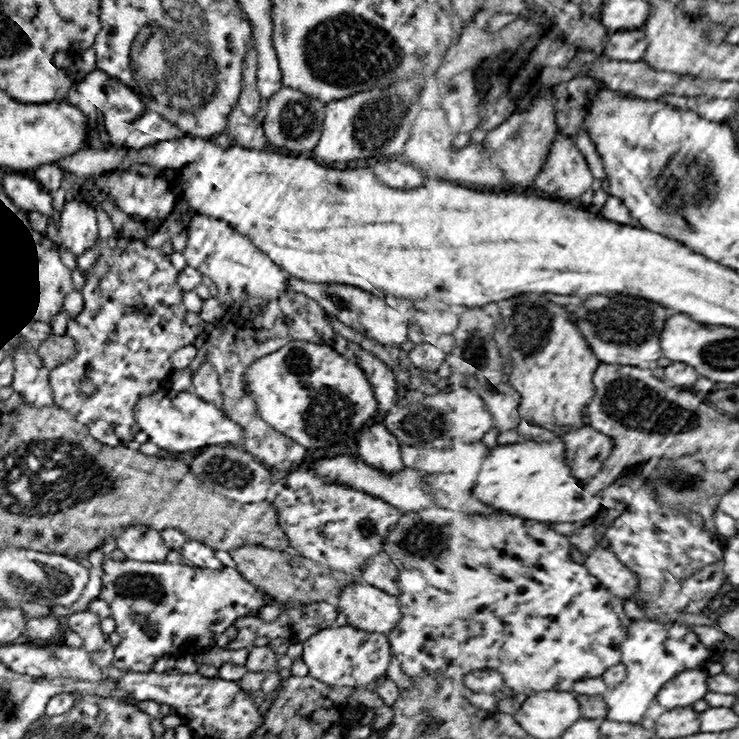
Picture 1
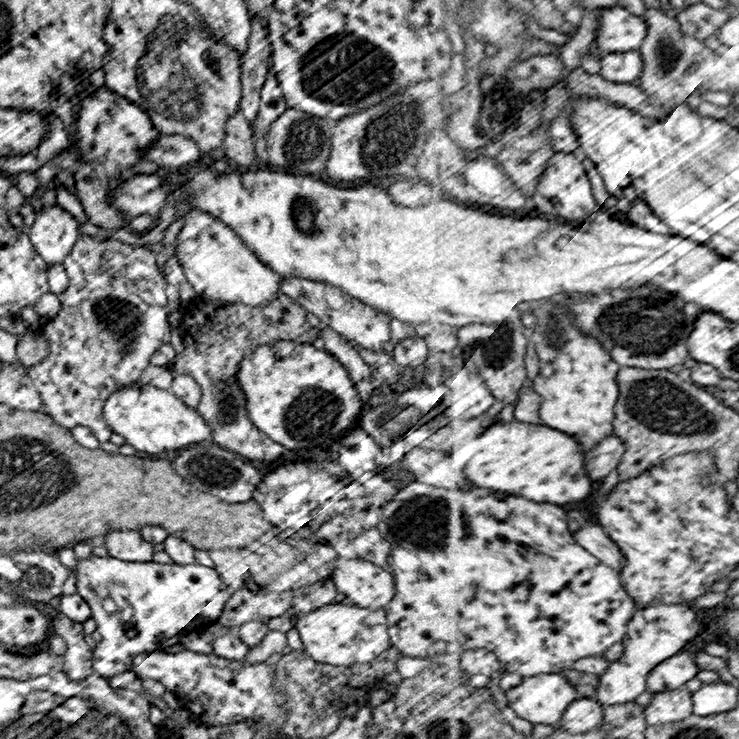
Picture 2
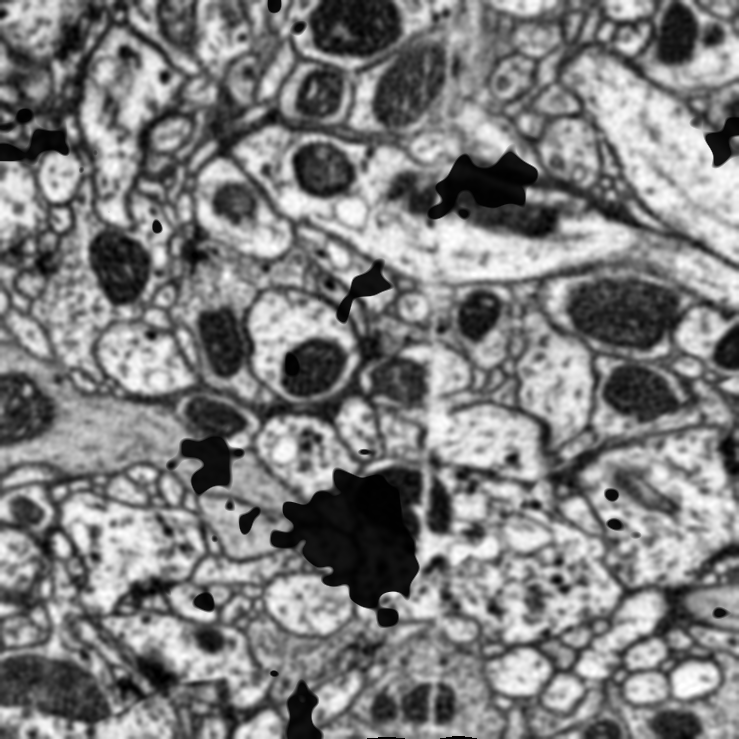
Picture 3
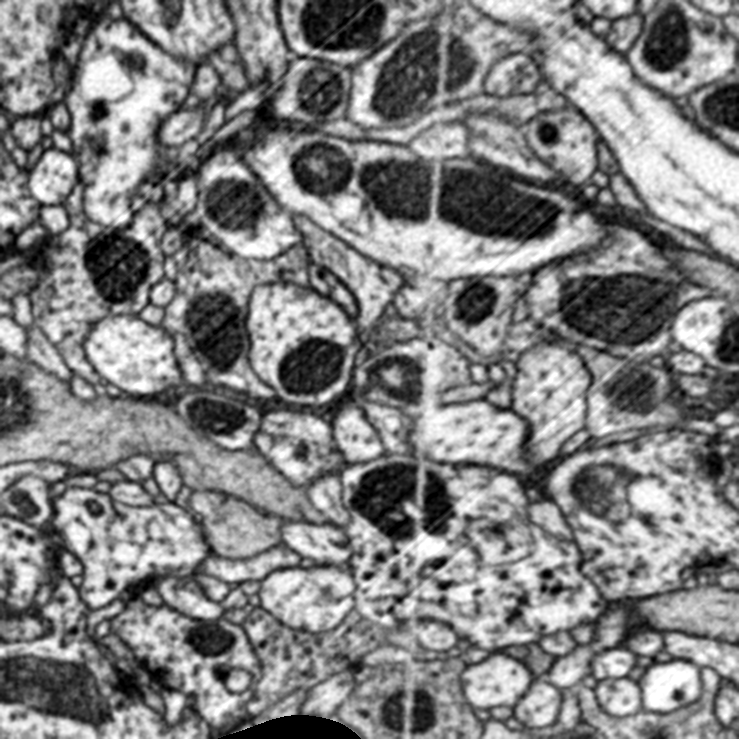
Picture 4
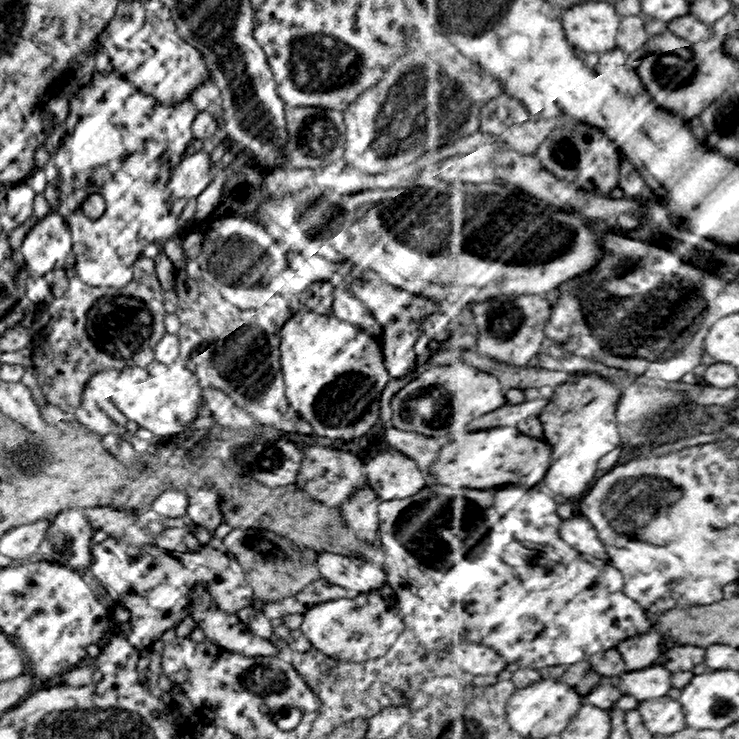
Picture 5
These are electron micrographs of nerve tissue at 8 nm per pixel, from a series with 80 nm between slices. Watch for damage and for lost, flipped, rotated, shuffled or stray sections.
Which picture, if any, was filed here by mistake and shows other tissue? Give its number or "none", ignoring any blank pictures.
none

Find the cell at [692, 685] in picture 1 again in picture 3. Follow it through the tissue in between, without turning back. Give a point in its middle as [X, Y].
[647, 655]

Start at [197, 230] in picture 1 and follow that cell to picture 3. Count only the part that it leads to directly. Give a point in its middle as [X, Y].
[227, 207]

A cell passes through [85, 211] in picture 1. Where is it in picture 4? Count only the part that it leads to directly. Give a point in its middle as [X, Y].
[52, 177]

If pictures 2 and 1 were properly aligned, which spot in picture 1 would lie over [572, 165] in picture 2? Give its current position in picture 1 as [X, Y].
[569, 145]

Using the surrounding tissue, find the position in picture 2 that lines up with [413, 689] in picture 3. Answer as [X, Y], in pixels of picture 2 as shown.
[434, 723]

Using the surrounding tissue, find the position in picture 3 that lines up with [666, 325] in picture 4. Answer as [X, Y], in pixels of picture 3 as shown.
[672, 329]

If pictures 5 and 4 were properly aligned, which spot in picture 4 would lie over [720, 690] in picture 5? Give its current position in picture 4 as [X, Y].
[673, 676]

